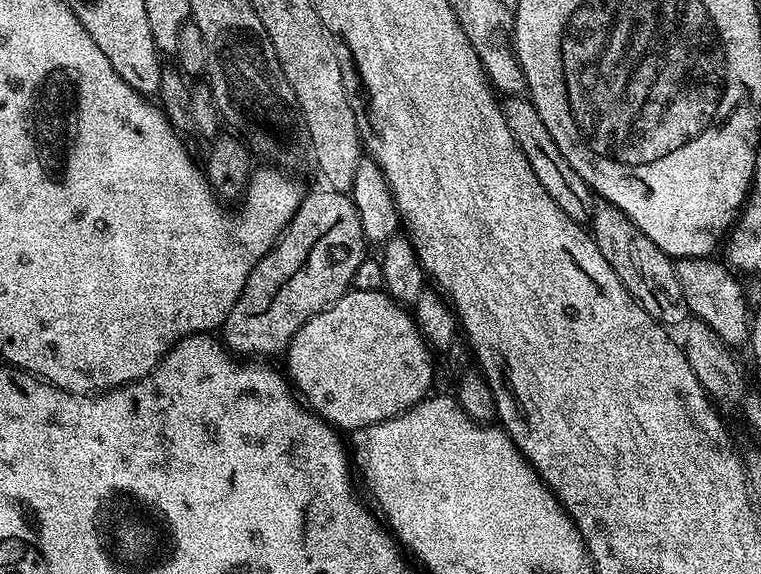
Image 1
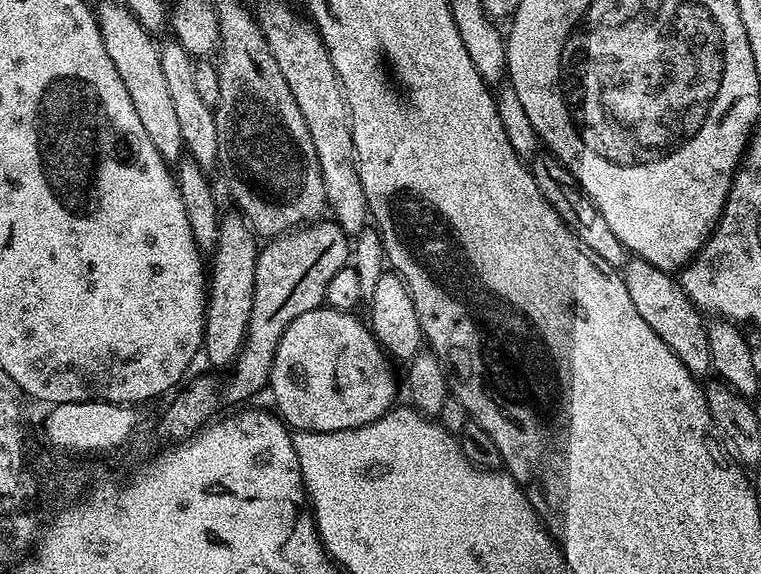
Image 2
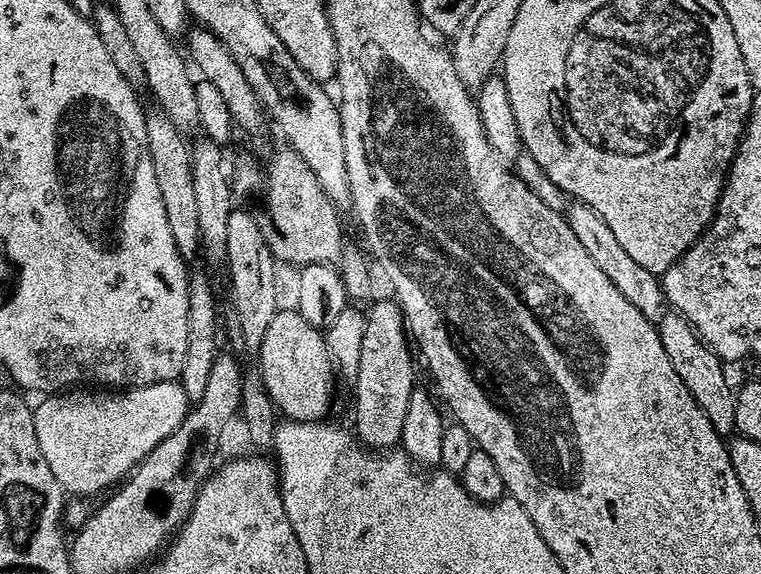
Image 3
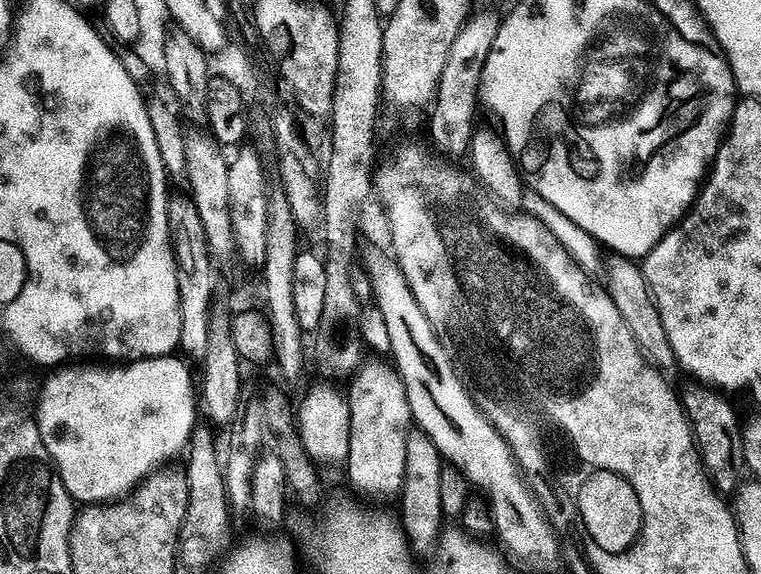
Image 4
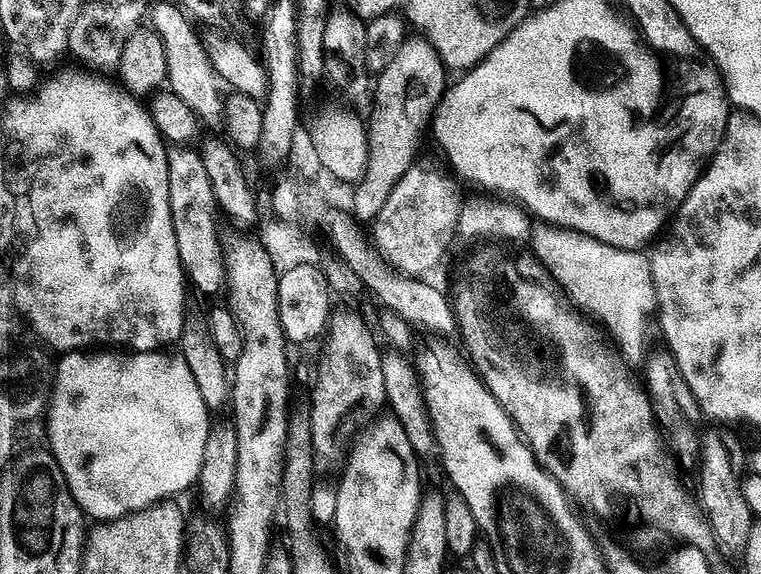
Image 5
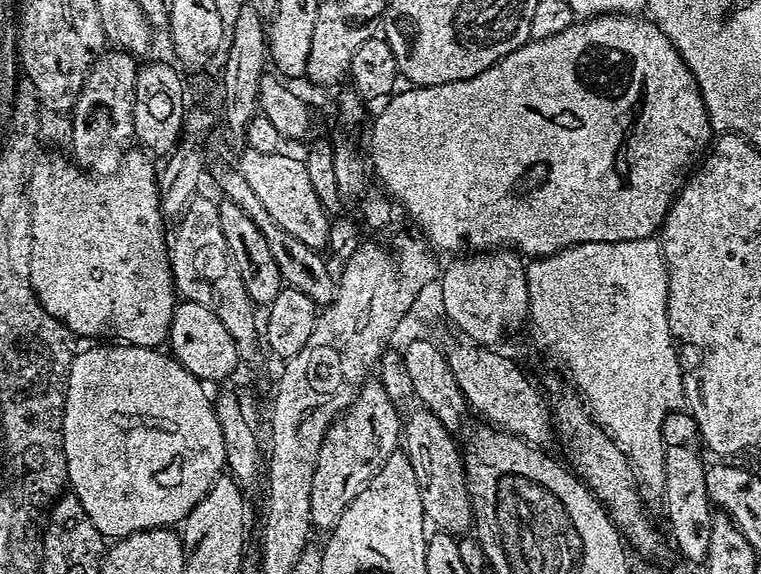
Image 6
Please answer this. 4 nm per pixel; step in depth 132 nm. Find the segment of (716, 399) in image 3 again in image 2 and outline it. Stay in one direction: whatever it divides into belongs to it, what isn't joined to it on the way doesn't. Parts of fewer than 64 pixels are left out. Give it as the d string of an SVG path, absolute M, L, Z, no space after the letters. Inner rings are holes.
M639 258L631 260L623 267L622 275L630 300L637 307L642 320L654 330L693 376L703 378L707 372L711 373L712 351L708 345L710 333L704 328L704 318L700 310L694 308L688 296L681 290L679 281L668 277L671 275L665 269L656 268Z

